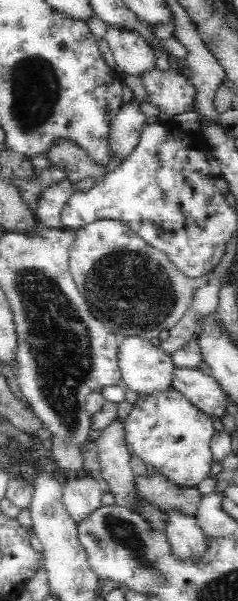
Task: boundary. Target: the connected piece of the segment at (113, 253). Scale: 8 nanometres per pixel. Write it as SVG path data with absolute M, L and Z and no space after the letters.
M121 221L84 224L76 230L75 237L70 272L79 293L90 305L91 314L113 335L135 334L150 341L163 329L175 330L191 305L191 293L211 278L208 274L186 278L163 253L151 248Z

